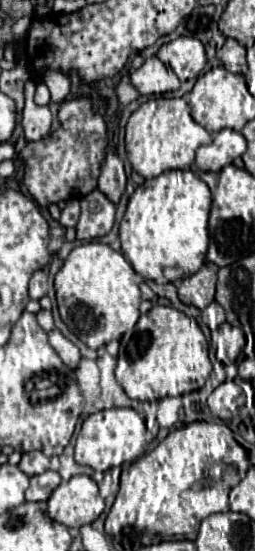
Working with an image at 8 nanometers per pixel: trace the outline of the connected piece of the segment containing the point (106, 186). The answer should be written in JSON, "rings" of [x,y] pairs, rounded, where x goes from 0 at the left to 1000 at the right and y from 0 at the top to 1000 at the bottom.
{"rings":[[[424,278],[400,299],[400,318],[384,325],[384,343],[439,365],[463,368],[494,343],[494,314],[486,299],[455,278]]]}

